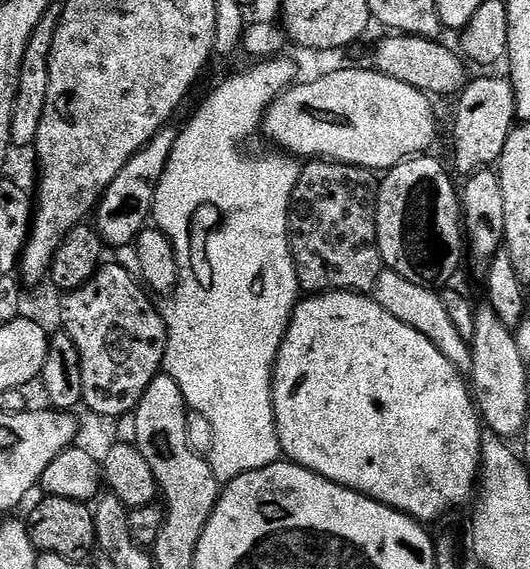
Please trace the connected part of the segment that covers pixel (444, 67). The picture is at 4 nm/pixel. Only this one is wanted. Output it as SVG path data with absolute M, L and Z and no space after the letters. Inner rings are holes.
M394 33L385 36L381 43L373 50L372 69L381 74L391 76L395 80L403 80L403 84L411 84L416 90L424 94L460 95L470 81L471 74L465 71L467 62L456 49L448 50L437 38L420 38L414 34Z

